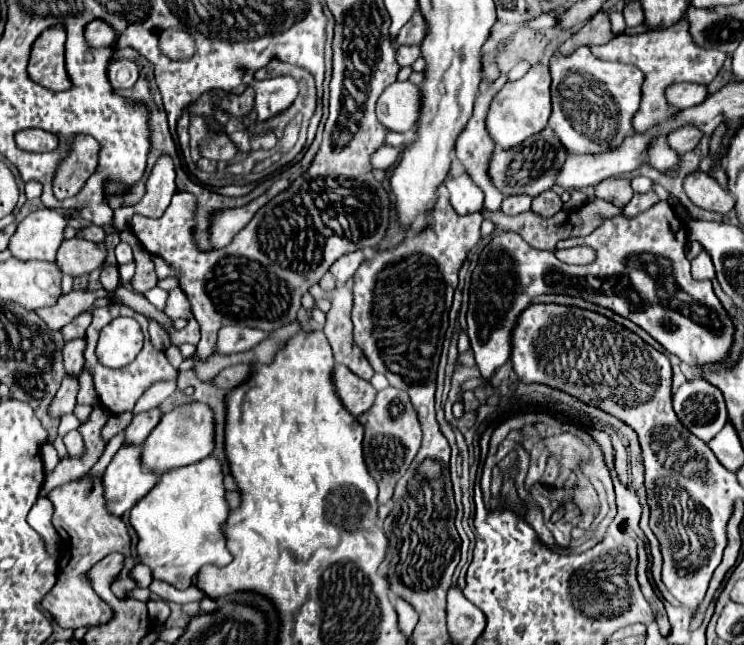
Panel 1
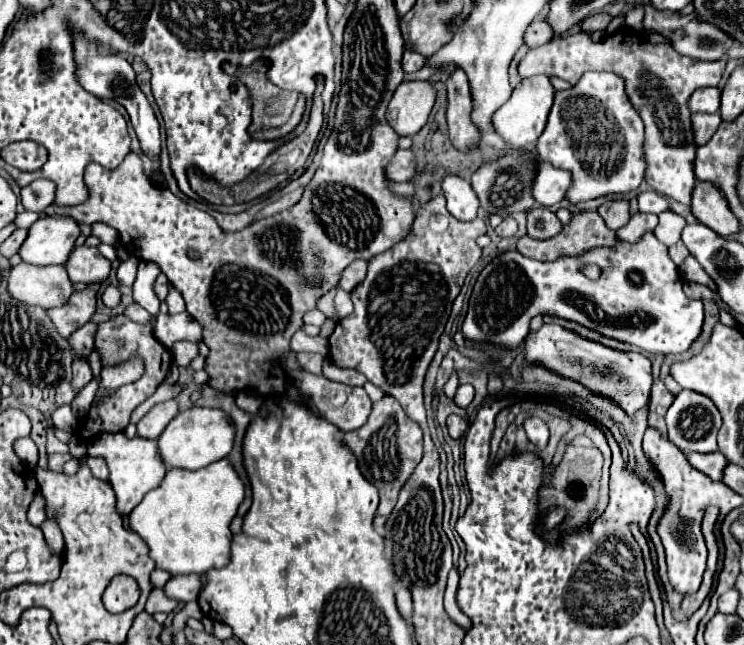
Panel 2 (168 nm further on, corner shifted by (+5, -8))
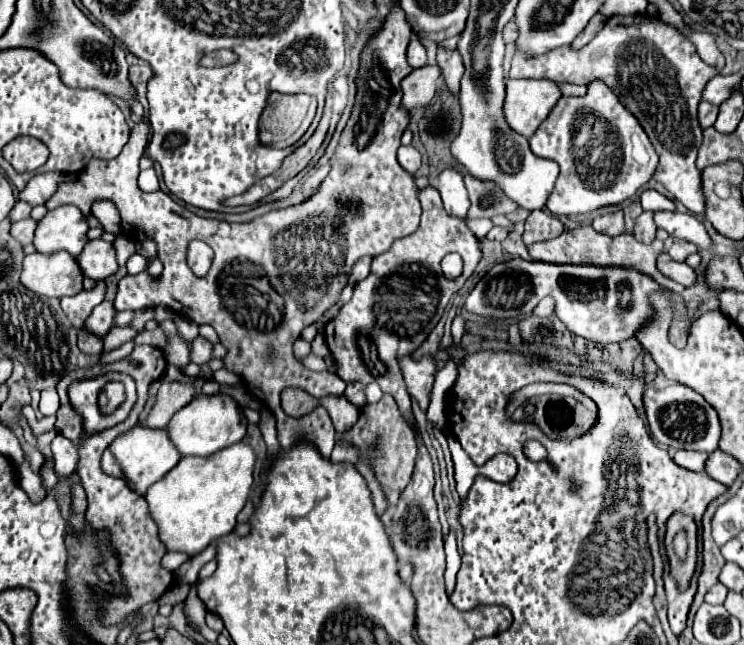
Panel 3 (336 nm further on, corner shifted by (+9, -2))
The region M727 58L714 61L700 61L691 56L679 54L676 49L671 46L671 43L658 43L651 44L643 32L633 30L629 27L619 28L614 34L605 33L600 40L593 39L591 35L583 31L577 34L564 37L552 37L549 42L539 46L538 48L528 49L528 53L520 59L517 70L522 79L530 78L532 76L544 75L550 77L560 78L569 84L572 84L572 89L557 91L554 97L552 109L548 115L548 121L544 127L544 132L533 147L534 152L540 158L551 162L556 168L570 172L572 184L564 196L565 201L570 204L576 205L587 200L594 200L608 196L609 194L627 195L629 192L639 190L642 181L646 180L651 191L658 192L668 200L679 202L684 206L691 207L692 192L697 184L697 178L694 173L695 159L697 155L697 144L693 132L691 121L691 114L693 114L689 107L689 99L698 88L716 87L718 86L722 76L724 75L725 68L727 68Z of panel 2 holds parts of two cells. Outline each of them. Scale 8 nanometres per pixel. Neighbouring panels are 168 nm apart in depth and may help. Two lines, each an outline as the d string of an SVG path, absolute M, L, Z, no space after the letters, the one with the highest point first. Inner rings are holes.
M625 26L614 34L605 33L600 40L583 31L552 37L546 44L528 49L517 70L522 79L544 75L548 79L560 78L573 87L588 71L612 72L622 77L626 96L645 126L645 180L650 190L690 208L692 192L697 184L694 165L699 146L695 143L689 99L698 88L718 86L727 61L727 58L700 61L679 54L671 43L651 44L643 32Z
M588 71L572 89L557 91L544 132L533 147L540 158L556 168L570 172L572 184L564 196L565 201L576 205L609 194L627 195L639 190L645 180L647 161L643 146L645 126L625 92L624 79L612 72Z

